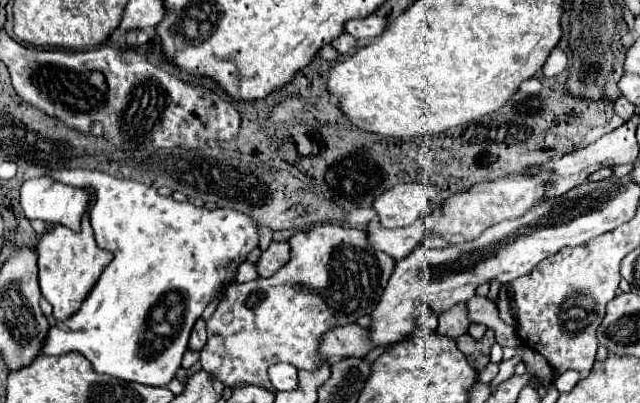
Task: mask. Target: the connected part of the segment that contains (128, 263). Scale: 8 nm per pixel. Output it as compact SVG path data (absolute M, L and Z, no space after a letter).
M57 170L47 172L45 176L69 186L91 184L97 190L97 204L91 210L91 226L97 244L109 248L115 258L103 270L81 308L71 318L59 320L49 328L41 354L57 356L71 351L81 352L97 374L147 386L167 386L181 368L181 358L187 350L195 320L203 314L217 288L235 280L237 266L245 262L245 256L259 244L257 222L229 208L217 208L211 212L189 202L181 204L173 198L159 196L151 186L119 180L103 172Z

